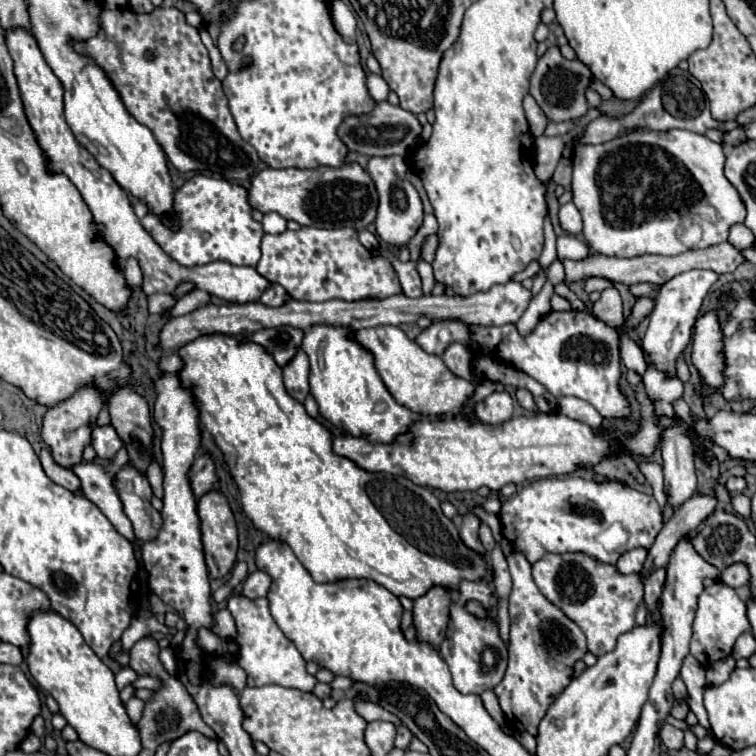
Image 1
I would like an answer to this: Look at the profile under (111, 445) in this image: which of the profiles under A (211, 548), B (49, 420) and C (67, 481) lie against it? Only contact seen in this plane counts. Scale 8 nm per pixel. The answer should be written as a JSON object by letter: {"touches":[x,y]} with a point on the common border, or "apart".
{"A":"apart","B":{"touches":[91,434]},"C":"apart"}

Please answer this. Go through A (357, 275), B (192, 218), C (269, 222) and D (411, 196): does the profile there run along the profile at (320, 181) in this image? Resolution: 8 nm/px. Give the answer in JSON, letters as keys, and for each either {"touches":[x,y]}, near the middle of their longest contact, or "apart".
{"A":{"touches":[330,228]},"B":{"touches":[248,199]},"C":{"touches":[277,213]},"D":{"touches":[376,191]}}

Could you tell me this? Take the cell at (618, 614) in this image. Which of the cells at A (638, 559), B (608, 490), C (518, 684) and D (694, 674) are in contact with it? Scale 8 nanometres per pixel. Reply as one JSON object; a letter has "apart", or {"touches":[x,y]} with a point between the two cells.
{"A":{"touches":[623,573]},"B":{"touches":[576,551]},"C":{"touches":[558,607]},"D":"apart"}

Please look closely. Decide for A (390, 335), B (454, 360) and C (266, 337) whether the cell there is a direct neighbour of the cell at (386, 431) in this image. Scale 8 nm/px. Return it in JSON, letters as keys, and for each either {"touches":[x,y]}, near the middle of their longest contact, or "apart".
{"A":{"touches":[382,379]},"B":"apart","C":{"touches":[302,338]}}

